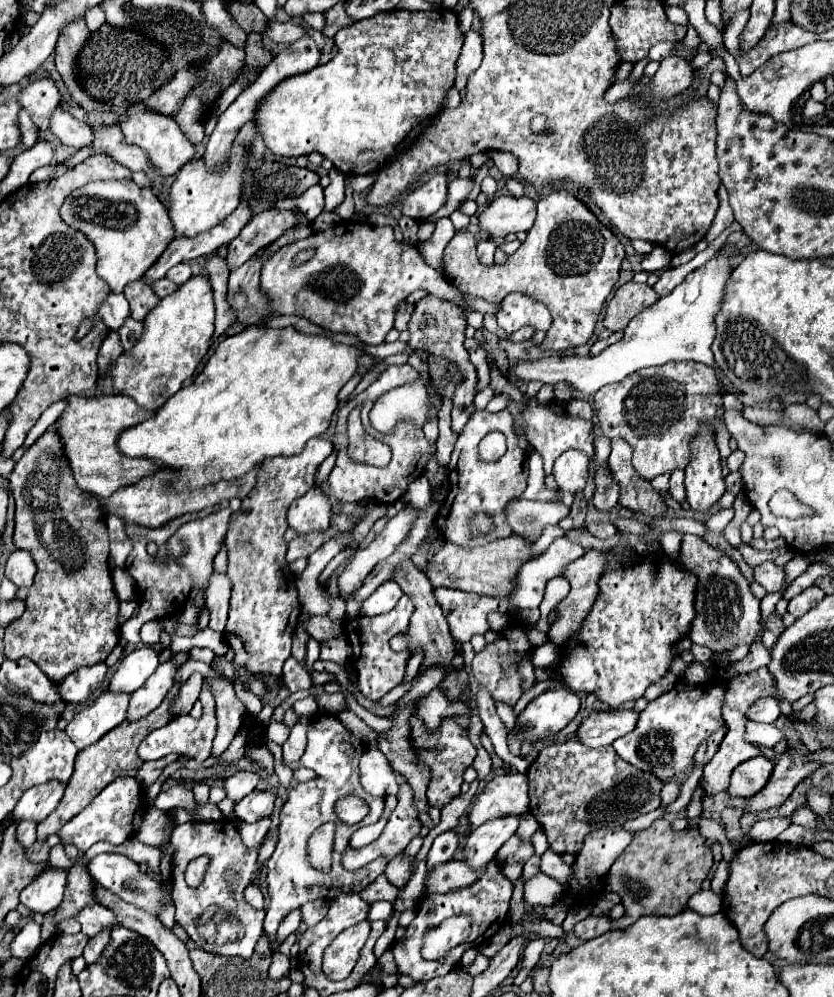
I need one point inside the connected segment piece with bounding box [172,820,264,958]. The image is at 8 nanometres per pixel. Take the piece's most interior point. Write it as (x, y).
(232, 868)

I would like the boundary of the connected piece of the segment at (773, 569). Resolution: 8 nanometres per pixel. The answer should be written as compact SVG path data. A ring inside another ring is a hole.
M764 562L754 568L754 582L764 586L768 592L780 590L784 586L784 570L774 562Z

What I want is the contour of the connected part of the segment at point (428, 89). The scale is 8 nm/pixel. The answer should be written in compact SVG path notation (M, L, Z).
M440 6L440 8L432 10L432 12L410 12L410 10L382 12L382 14L378 14L378 18L368 18L366 22L352 22L350 26L340 28L336 32L336 36L334 36L334 42L338 46L338 54L328 64L318 64L314 70L310 70L306 74L290 76L290 78L282 80L280 84L276 84L274 90L270 90L270 94L256 108L254 124L256 124L256 130L262 134L262 140L264 140L266 148L272 154L278 154L278 156L308 156L310 152L320 152L322 156L332 160L332 164L346 176L368 174L372 170L378 170L378 168L386 166L386 162L390 158L394 158L394 154L400 154L400 150L406 150L406 146L410 146L410 142L426 126L430 126L434 116L440 112L442 98L446 96L446 90L454 84L456 60L458 60L458 54L460 54L460 48L462 48L462 38L460 38L460 30L458 30L458 18L456 18L456 14L452 10L448 10L444 6Z

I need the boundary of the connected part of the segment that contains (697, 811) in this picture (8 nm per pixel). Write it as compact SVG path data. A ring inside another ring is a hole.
M696 787L693 792L691 801L686 808L687 817L689 819L696 818L701 815L701 813L702 813L702 799L703 799L702 796L704 796L704 795L702 795L701 789L699 787Z

